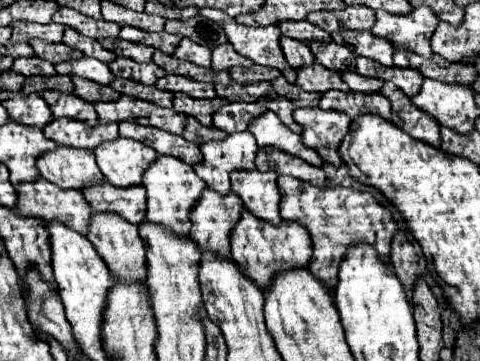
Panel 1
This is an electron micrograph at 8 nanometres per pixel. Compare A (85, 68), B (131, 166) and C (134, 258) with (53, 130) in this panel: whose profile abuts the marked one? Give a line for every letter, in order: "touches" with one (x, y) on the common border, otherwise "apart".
A: apart
B: touches (105, 141)
C: apart

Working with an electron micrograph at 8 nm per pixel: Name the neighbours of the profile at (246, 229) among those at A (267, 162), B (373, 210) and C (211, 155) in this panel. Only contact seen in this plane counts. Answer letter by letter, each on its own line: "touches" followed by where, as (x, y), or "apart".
A: apart
B: touches (308, 235)
C: apart

